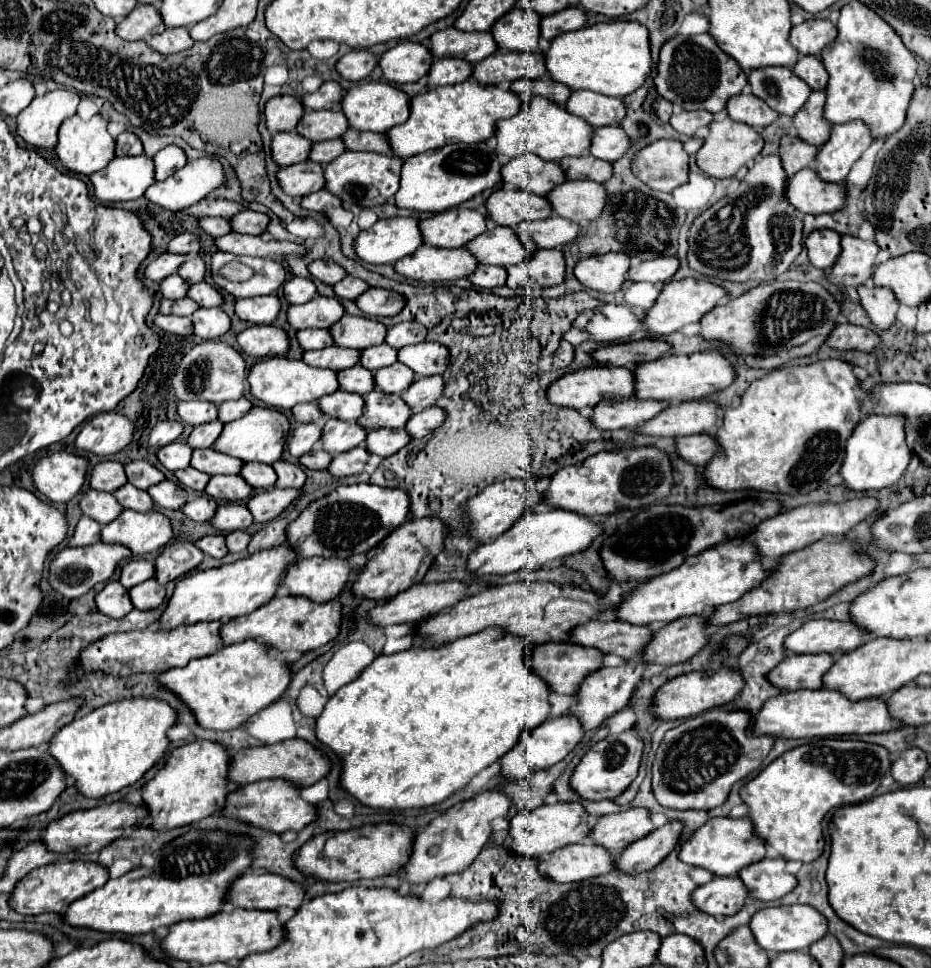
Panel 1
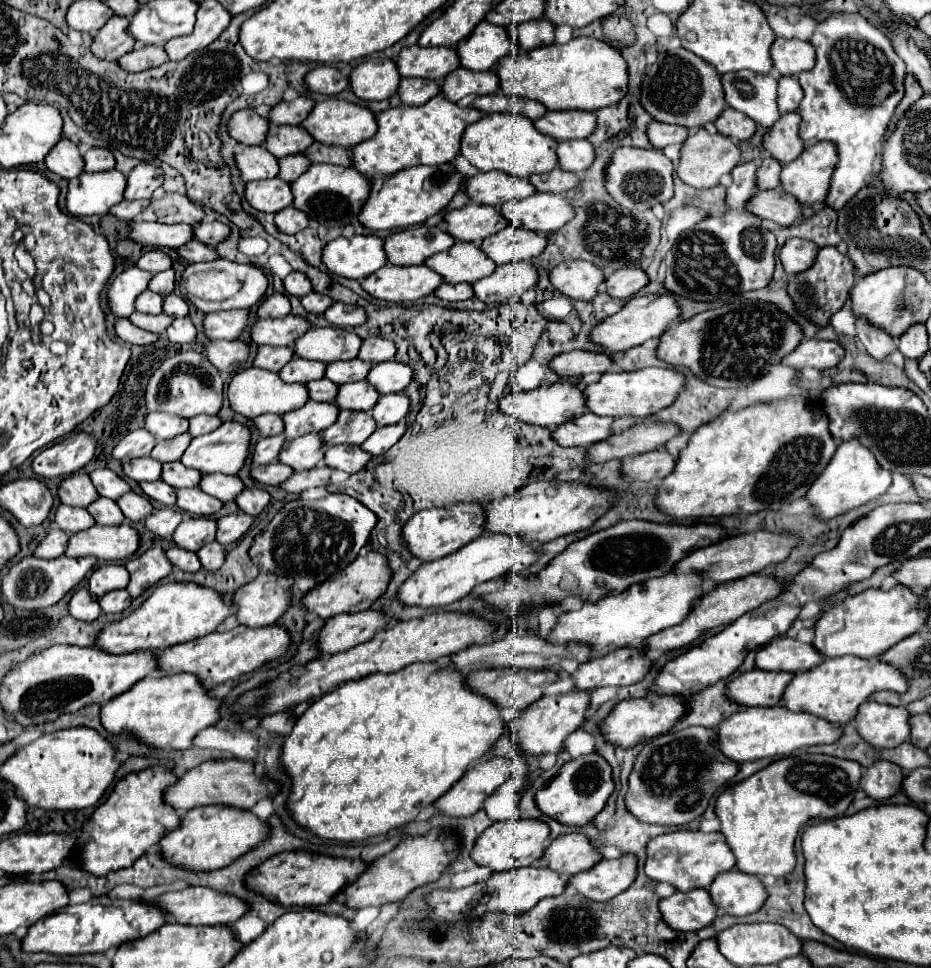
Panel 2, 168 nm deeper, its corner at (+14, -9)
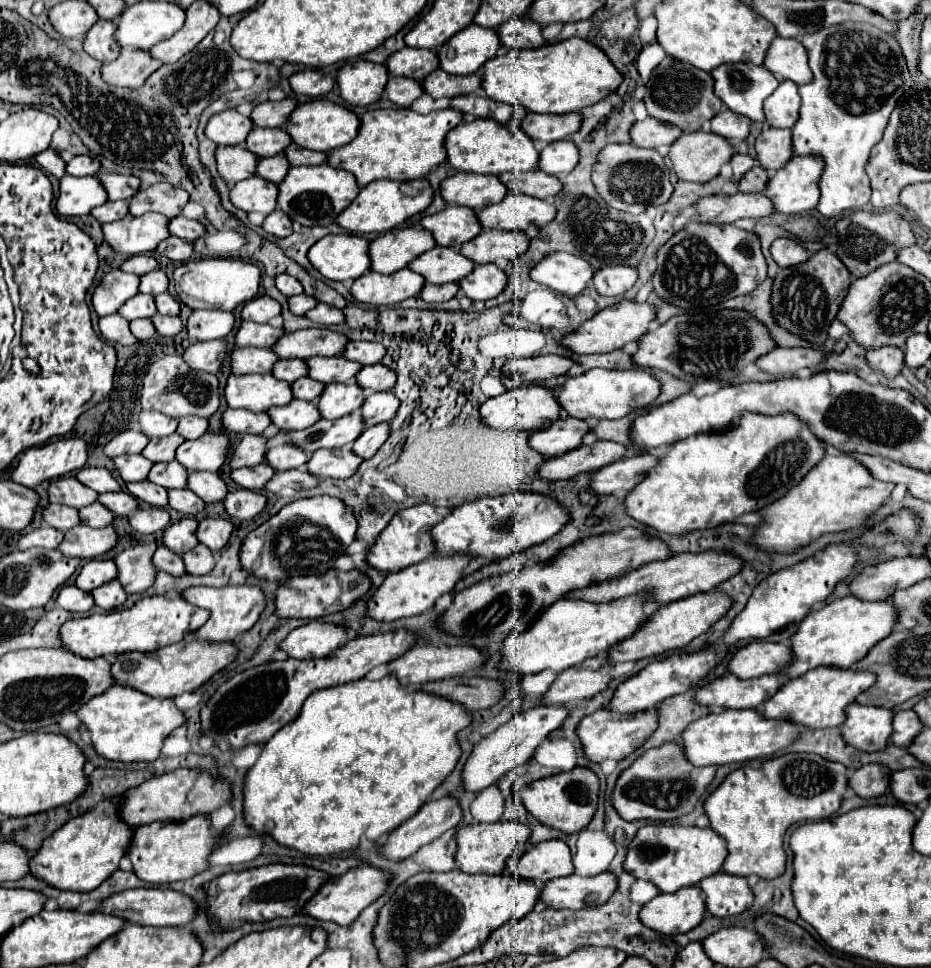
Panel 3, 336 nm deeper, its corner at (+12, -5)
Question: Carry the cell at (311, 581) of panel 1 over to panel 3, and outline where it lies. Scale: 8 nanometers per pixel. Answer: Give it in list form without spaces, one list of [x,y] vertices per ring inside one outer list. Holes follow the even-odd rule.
[[[198,586],[198,588],[188,588],[182,594],[188,602],[192,602],[198,608],[208,608],[210,618],[208,622],[198,628],[196,638],[210,640],[210,642],[228,642],[234,640],[240,632],[248,632],[260,618],[260,614],[266,608],[266,594],[260,586],[224,586],[224,588],[208,588],[208,586]]]

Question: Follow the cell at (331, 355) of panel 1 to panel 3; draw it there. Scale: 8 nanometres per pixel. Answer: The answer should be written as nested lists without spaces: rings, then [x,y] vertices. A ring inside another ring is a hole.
[[[278,360],[278,364],[274,364],[272,374],[278,380],[292,384],[302,376],[308,376],[308,364],[306,364],[306,360]]]

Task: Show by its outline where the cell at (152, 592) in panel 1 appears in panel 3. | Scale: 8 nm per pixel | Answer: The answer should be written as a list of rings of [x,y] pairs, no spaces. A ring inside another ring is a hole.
[[[112,580],[112,582],[92,590],[92,596],[96,600],[96,606],[100,606],[100,608],[104,608],[108,612],[120,608],[126,602],[126,598],[128,598],[126,590],[122,588],[122,584],[118,580]]]

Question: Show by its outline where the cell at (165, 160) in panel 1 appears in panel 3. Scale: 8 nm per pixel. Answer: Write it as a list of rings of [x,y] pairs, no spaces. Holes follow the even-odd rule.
[[[98,174],[108,192],[108,200],[130,200],[140,190],[140,178],[124,174]]]

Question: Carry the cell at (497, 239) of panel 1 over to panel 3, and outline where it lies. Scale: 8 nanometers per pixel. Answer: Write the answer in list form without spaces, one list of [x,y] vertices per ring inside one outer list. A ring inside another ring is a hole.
[[[436,246],[412,260],[408,268],[422,274],[428,284],[448,284],[462,280],[462,276],[468,276],[474,270],[474,262],[460,254],[458,248]]]

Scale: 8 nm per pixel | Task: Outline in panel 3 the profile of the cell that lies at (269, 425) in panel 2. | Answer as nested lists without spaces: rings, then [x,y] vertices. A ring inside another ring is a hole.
[[[228,408],[222,416],[222,424],[226,428],[226,432],[234,432],[234,434],[264,434],[266,428],[272,424],[270,416],[266,412],[254,414],[250,410],[232,410]]]

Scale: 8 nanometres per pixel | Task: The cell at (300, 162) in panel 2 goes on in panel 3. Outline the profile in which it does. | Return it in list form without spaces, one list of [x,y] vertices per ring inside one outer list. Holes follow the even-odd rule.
[[[278,154],[272,158],[262,158],[258,162],[258,176],[266,178],[274,184],[280,184],[280,180],[284,180],[288,168],[290,168],[290,162],[286,160],[284,154]]]

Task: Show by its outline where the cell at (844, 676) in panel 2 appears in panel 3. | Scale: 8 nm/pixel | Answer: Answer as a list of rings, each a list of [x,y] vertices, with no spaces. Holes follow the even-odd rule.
[[[818,666],[790,682],[786,682],[776,696],[766,700],[762,714],[768,718],[784,718],[794,720],[800,726],[806,726],[810,730],[814,728],[830,728],[840,726],[846,720],[846,706],[856,700],[860,692],[870,688],[876,682],[874,672],[856,672],[846,668],[832,668],[832,666]]]

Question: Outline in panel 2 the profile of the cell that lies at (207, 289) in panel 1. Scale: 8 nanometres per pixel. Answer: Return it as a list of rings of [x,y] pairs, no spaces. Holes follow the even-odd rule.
[[[178,294],[164,296],[162,308],[164,308],[164,314],[168,314],[172,318],[174,316],[188,316],[188,302],[182,296],[178,296]]]

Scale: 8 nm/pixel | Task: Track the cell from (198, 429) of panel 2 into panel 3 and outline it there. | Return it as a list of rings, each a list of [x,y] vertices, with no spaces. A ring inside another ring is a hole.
[[[186,416],[186,418],[180,418],[180,424],[178,424],[176,432],[180,436],[184,436],[186,440],[194,440],[194,438],[200,438],[206,430],[208,430],[208,420],[206,418]]]

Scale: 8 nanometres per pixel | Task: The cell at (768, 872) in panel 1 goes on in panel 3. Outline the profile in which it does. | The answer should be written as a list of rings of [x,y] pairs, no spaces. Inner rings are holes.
[[[724,870],[704,878],[700,888],[704,892],[708,912],[720,918],[742,914],[754,904],[754,892],[748,886],[748,880],[742,876],[732,876]]]

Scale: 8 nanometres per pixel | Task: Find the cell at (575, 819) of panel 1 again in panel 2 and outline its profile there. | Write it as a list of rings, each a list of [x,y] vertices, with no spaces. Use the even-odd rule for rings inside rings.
[[[508,820],[508,822],[494,822],[488,826],[474,842],[470,858],[478,866],[486,866],[492,872],[508,872],[518,870],[524,866],[536,864],[544,854],[544,842],[548,838],[548,826],[540,820]]]

